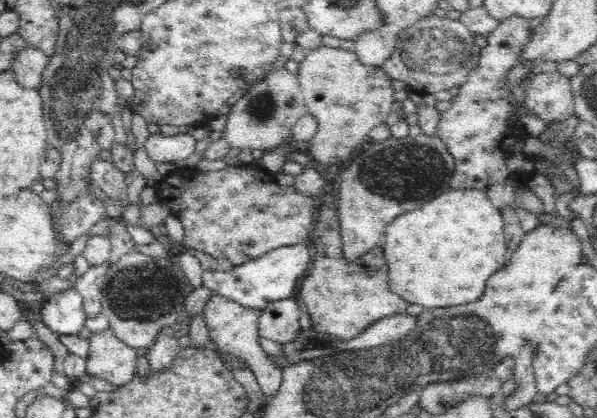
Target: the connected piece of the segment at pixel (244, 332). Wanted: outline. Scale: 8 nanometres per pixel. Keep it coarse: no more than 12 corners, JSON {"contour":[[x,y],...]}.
{"contour":[[215,292],[202,314],[210,340],[254,372],[267,398],[283,369],[260,346],[262,310]]}

